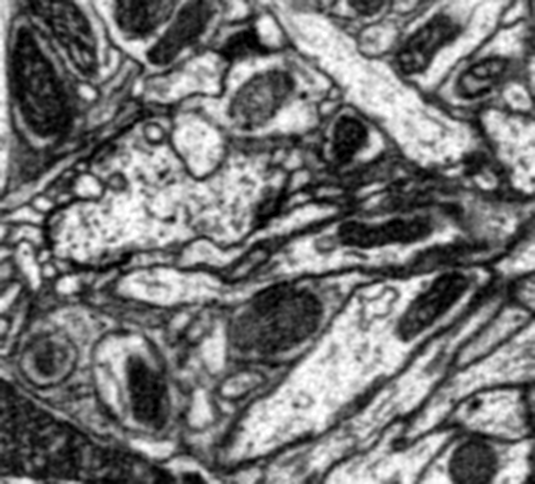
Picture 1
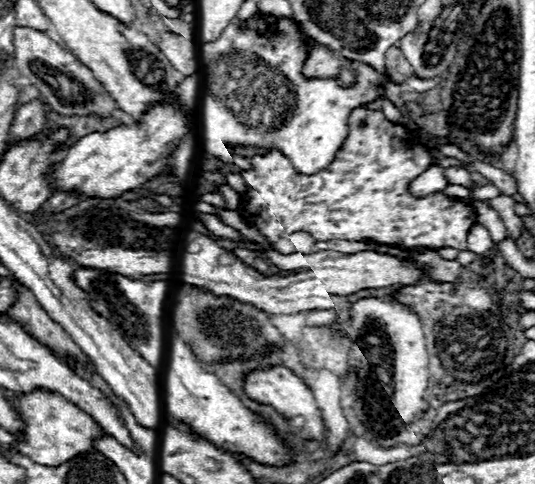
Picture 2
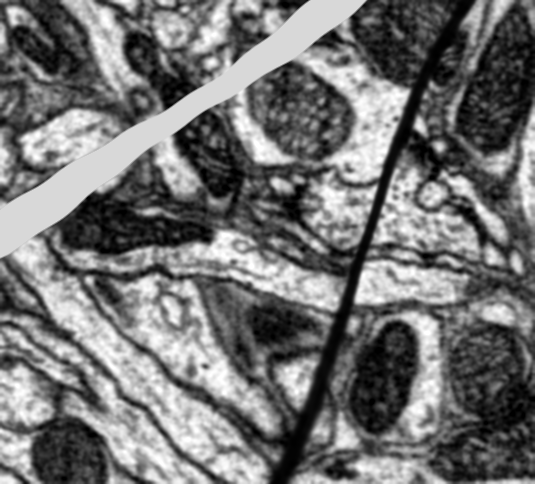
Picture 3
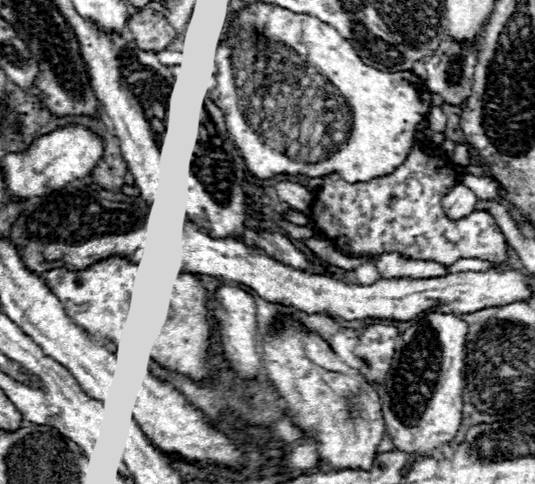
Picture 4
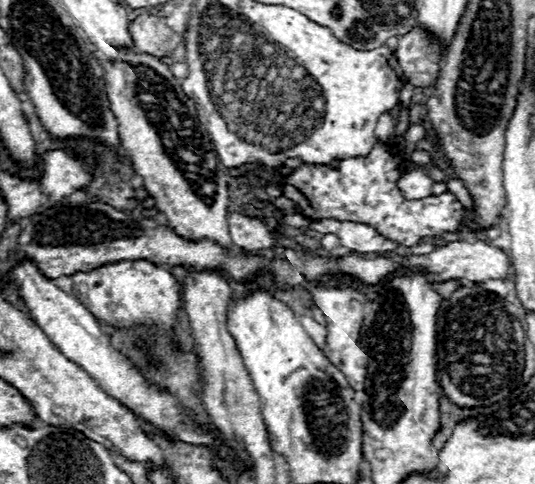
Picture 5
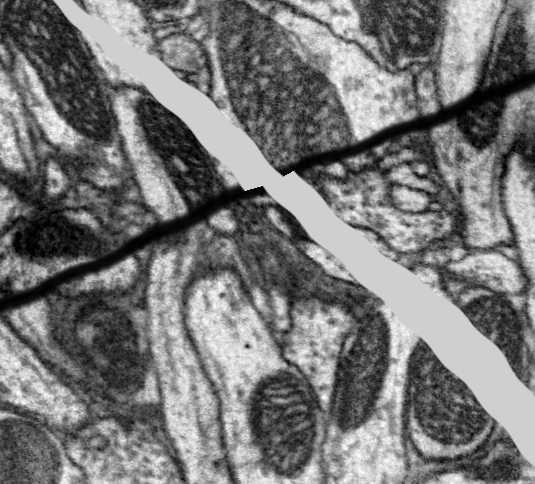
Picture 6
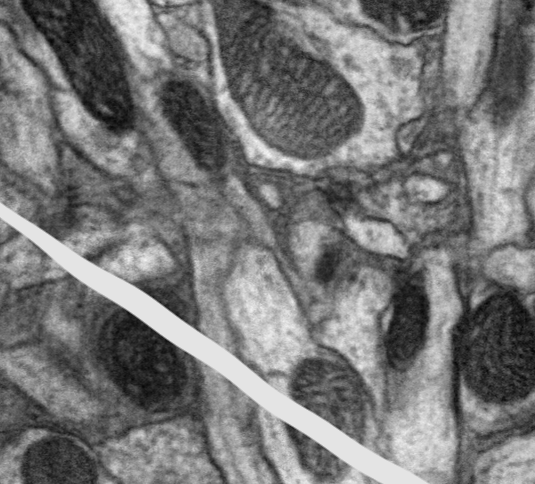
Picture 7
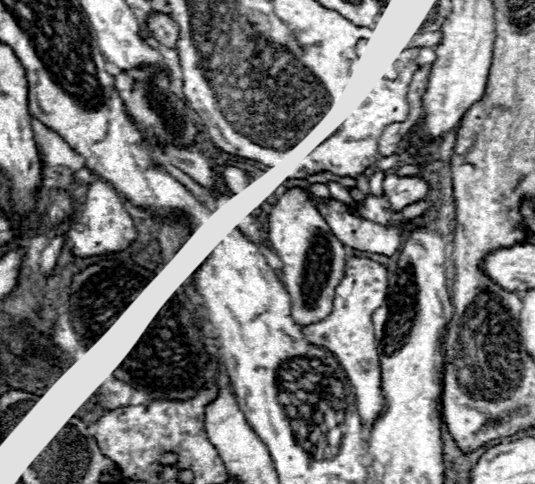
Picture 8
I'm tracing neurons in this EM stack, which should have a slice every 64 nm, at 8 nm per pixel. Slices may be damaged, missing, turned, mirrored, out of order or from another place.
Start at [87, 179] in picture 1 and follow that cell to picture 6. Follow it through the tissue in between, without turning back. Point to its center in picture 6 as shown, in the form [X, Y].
[405, 198]

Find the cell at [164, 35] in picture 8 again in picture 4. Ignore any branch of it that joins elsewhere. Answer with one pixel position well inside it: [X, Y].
[151, 31]

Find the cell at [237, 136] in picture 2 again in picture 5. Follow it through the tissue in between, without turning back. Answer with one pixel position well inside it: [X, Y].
[270, 86]

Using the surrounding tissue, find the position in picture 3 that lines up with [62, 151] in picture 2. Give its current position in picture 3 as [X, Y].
[41, 117]

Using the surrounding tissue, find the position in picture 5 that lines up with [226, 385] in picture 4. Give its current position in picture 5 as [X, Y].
[216, 383]

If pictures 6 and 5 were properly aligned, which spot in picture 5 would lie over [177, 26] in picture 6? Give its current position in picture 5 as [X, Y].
[152, 12]

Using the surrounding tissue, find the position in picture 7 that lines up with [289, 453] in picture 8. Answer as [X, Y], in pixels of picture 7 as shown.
[297, 476]

